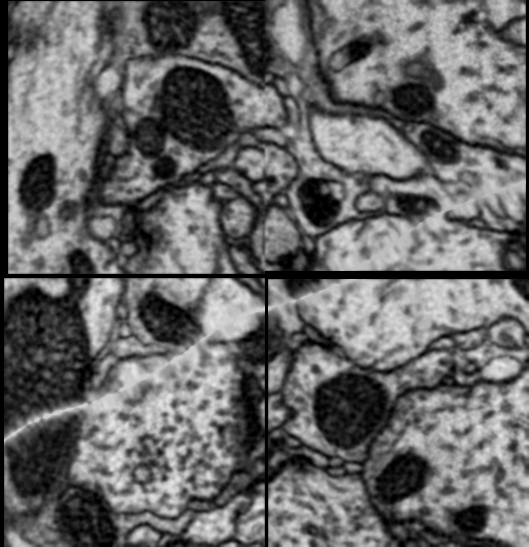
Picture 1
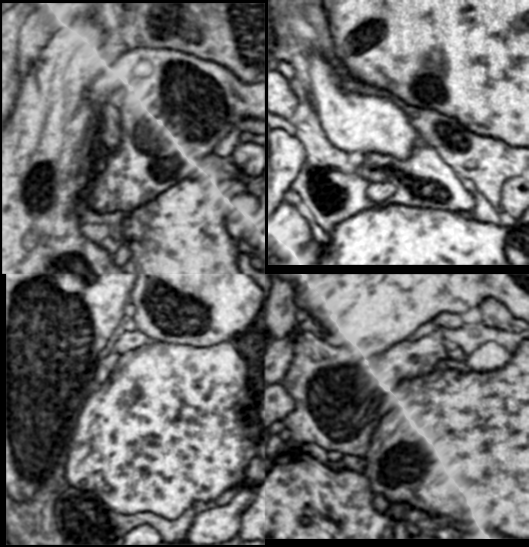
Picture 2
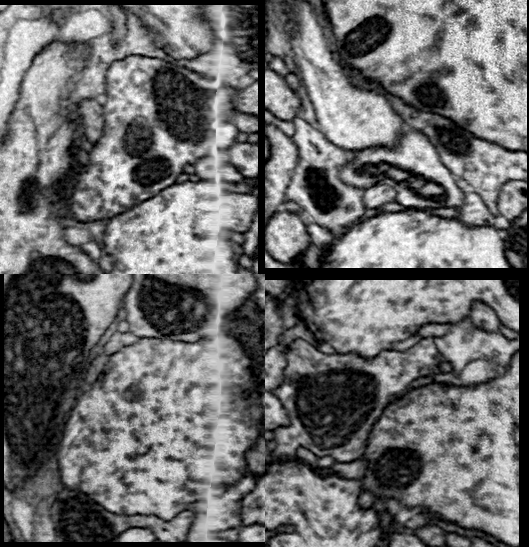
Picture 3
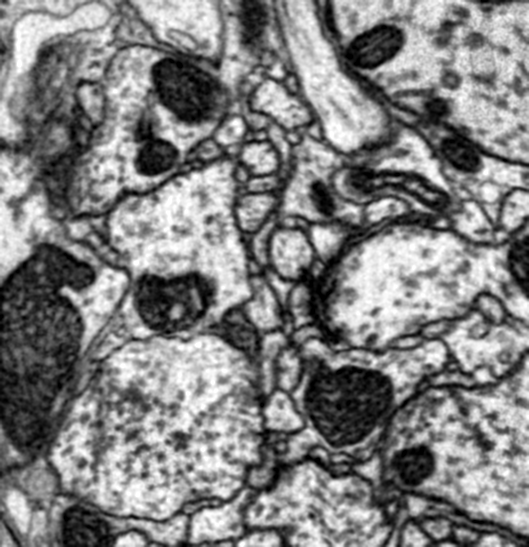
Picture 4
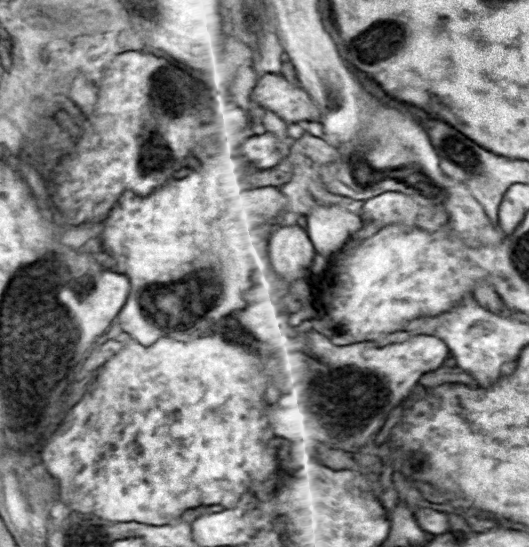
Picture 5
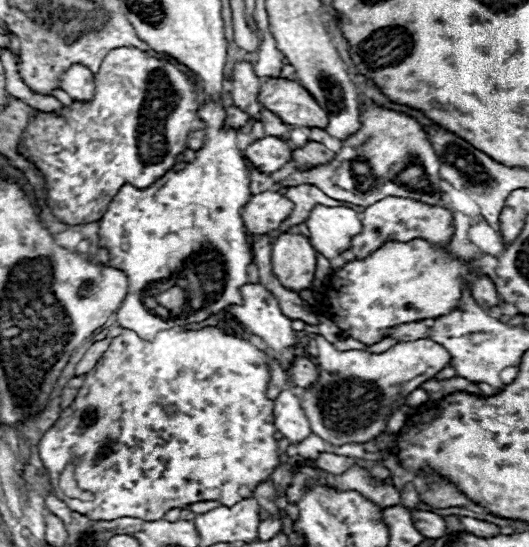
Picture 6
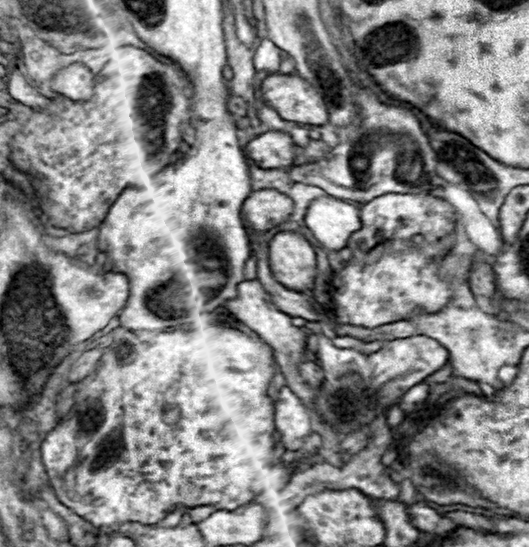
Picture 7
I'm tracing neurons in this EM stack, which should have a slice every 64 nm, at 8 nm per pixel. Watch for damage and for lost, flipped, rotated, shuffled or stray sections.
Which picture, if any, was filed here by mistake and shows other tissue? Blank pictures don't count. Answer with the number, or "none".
none

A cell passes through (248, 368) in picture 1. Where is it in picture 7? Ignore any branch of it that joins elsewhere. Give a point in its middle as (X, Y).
(315, 377)

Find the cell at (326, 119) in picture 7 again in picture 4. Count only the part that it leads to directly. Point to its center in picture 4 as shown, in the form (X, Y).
(271, 97)

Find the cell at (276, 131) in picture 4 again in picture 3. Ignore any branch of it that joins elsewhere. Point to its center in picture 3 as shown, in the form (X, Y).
(276, 175)

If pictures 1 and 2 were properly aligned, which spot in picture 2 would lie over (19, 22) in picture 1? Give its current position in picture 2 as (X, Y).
(19, 24)

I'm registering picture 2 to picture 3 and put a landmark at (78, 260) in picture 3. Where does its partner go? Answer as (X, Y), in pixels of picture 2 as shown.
(89, 255)

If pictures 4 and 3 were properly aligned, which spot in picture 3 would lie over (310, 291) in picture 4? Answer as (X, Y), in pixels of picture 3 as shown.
(299, 292)

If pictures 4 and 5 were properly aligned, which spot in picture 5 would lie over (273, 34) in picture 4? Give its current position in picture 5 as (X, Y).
(272, 29)

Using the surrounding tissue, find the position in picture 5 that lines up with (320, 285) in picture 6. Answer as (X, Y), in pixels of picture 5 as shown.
(319, 280)

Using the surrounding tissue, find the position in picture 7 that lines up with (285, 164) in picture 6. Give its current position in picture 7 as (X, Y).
(284, 161)

